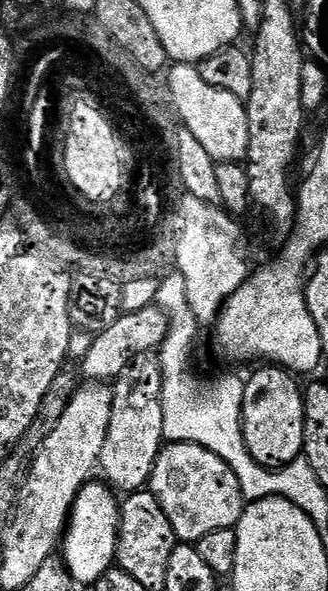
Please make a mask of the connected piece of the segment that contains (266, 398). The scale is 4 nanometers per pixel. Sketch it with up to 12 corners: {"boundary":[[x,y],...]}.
{"boundary":[[275,364],[247,375],[240,431],[259,466],[304,452],[304,390]]}

